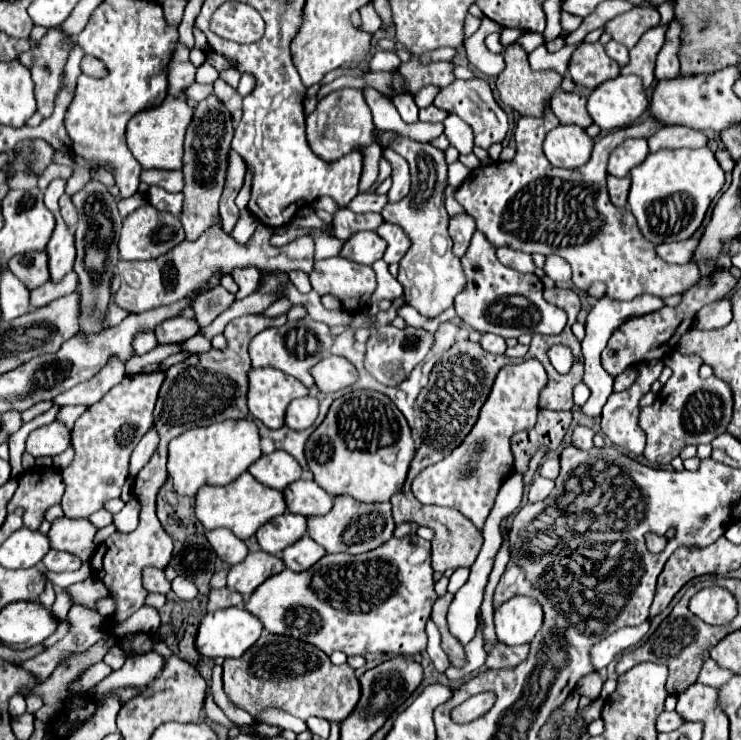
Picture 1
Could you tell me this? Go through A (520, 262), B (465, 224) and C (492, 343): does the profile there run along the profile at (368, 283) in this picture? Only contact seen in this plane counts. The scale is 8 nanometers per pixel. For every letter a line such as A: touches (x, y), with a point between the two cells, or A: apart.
A: apart
B: apart
C: apart

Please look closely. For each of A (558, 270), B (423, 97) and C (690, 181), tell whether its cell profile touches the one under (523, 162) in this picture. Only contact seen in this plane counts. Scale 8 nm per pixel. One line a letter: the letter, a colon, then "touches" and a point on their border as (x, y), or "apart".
A: touches (566, 260)
B: apart
C: touches (638, 227)

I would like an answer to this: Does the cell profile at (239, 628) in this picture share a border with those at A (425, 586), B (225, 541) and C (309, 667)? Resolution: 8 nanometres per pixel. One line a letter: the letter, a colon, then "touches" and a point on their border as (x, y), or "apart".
A: touches (256, 618)
B: apart
C: touches (247, 650)

